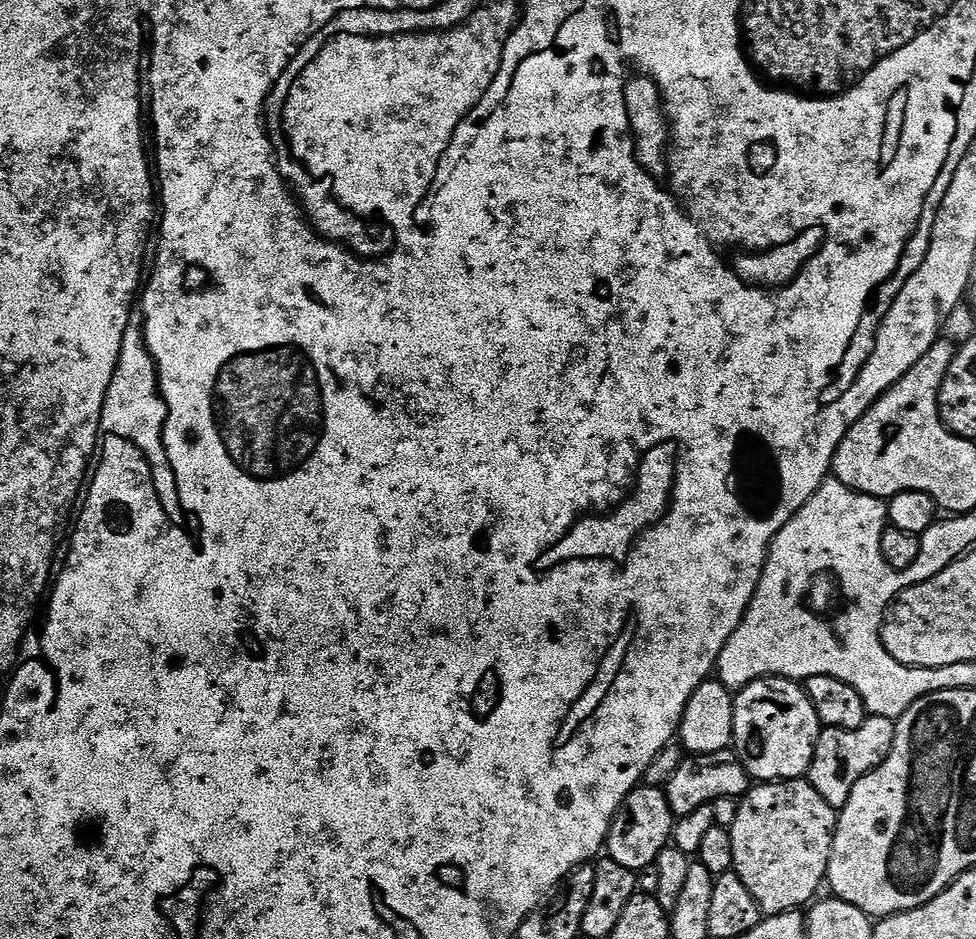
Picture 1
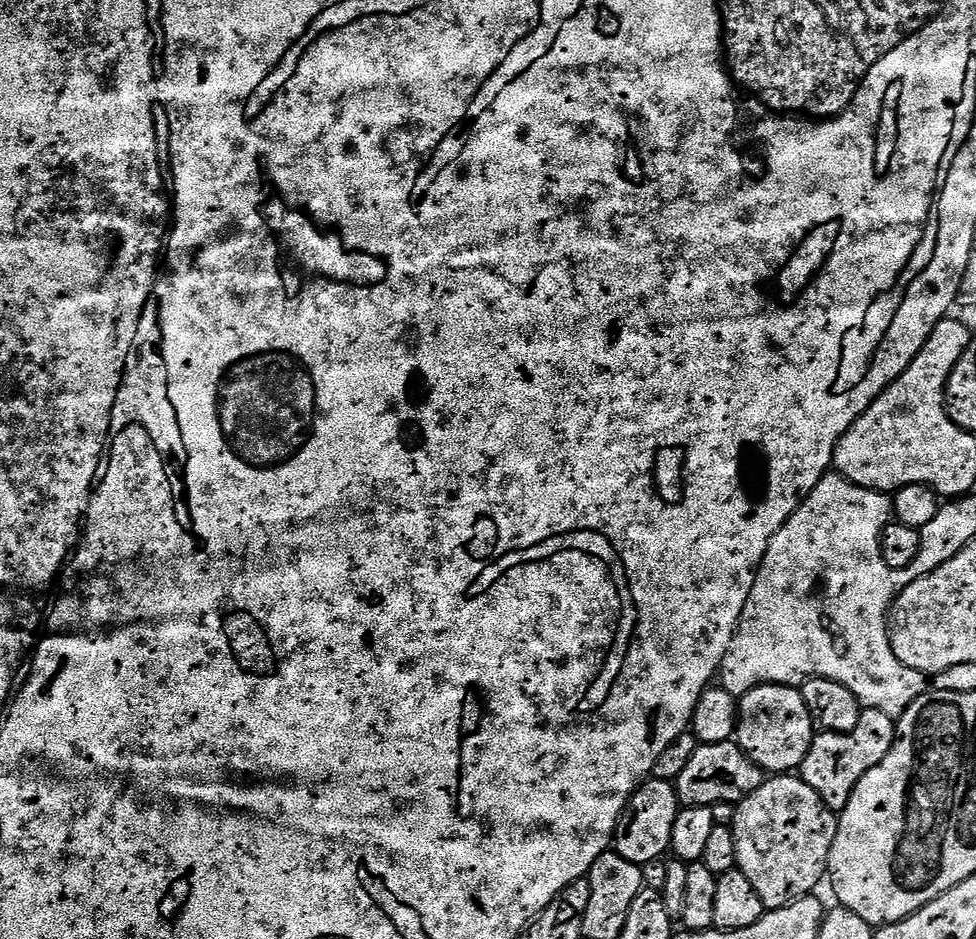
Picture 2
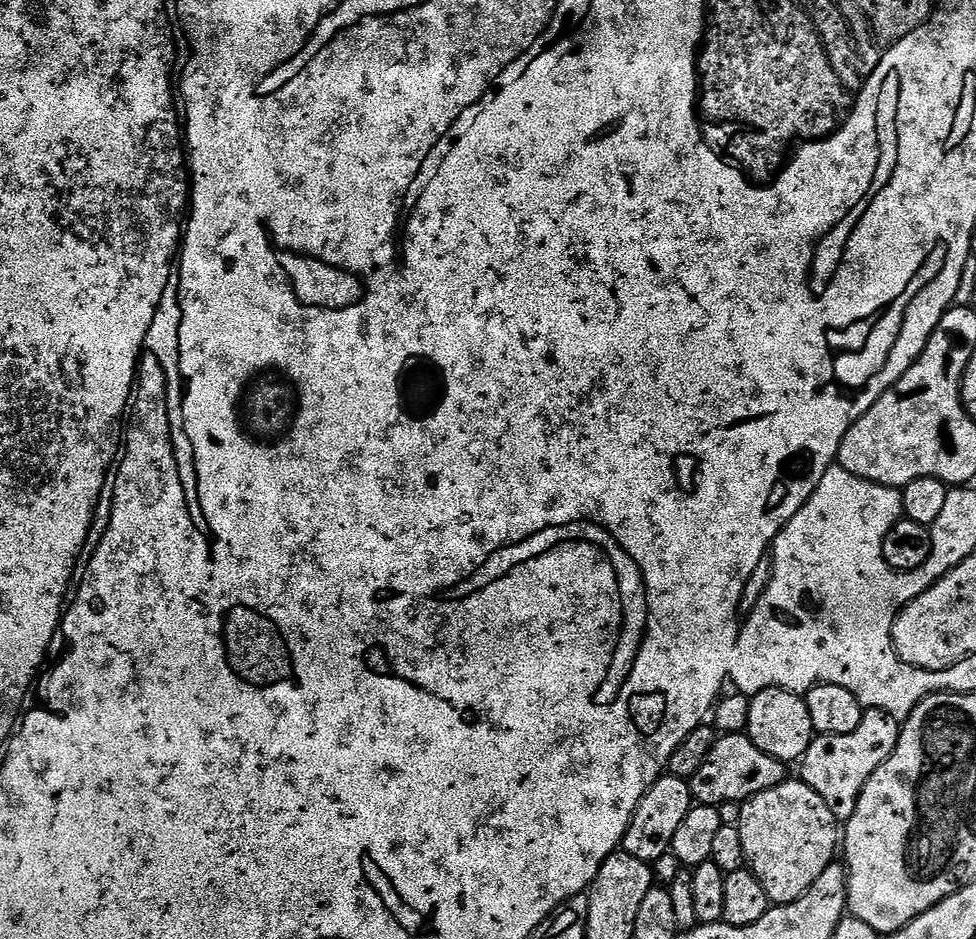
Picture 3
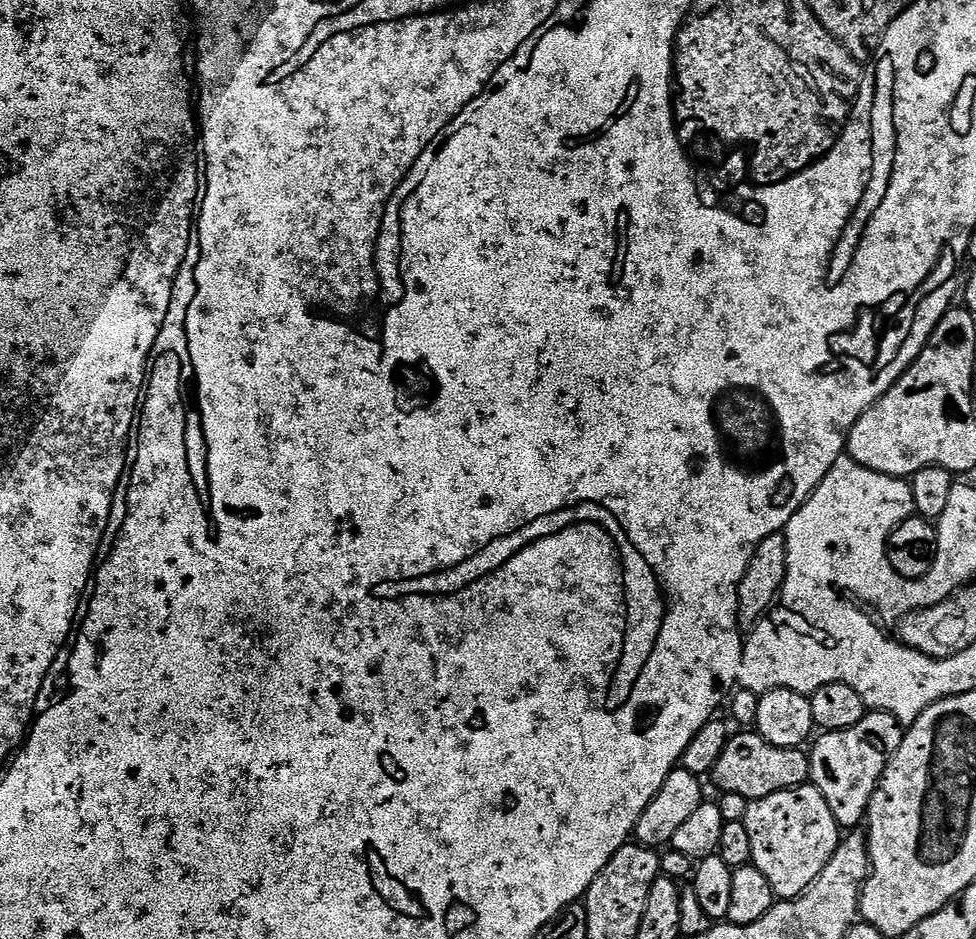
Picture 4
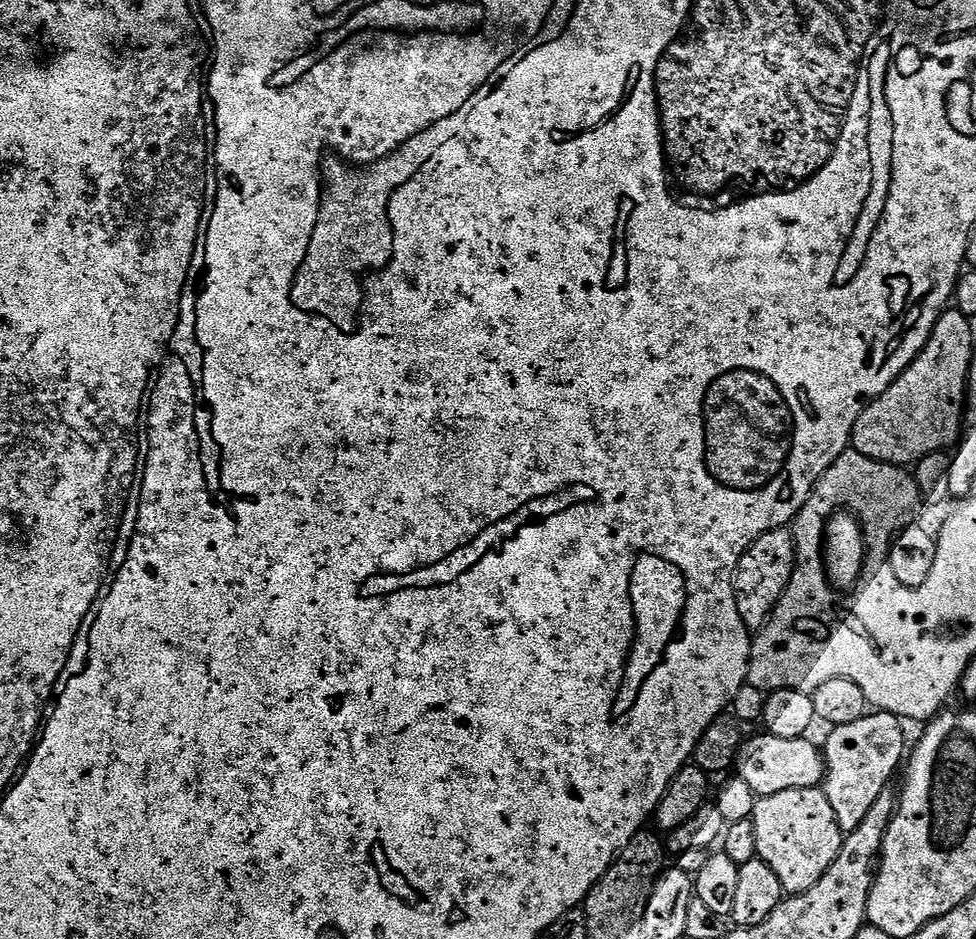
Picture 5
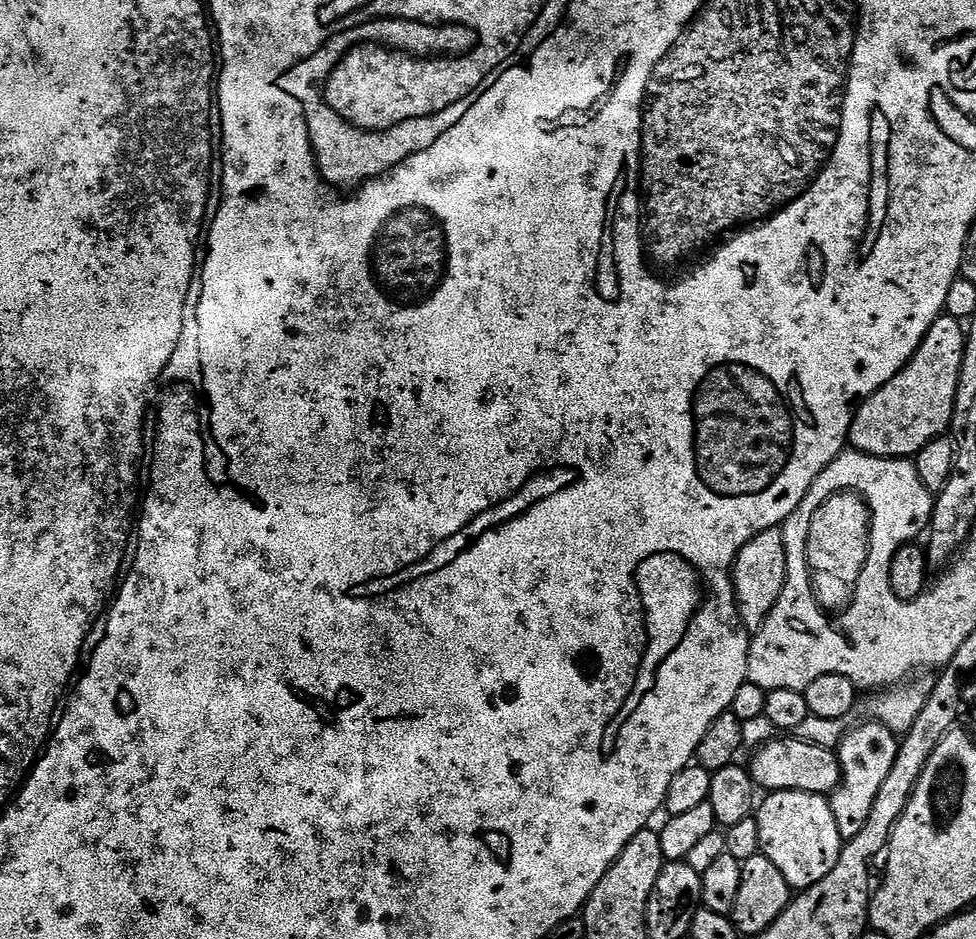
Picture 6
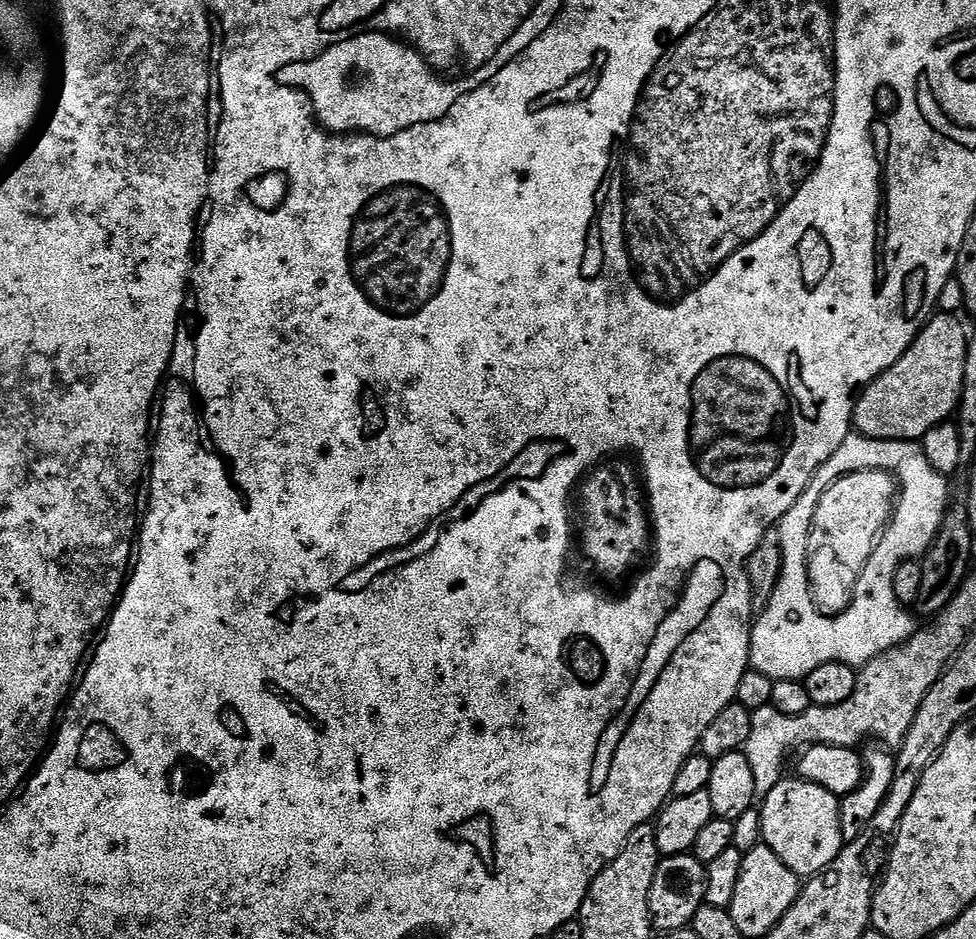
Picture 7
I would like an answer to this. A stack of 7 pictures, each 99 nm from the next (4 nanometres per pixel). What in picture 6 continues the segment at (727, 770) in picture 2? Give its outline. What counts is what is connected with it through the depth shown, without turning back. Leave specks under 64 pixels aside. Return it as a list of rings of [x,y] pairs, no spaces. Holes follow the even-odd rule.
[[[773,738],[755,749],[750,763],[752,779],[761,789],[774,792],[809,792],[828,796],[840,784],[840,757],[833,749],[799,738]]]

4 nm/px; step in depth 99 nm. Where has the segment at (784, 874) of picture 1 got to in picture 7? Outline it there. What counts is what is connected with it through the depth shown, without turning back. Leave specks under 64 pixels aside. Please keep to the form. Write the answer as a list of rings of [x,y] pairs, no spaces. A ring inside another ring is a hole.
[[[782,778],[774,790],[762,801],[758,808],[758,823],[763,843],[767,844],[782,862],[795,876],[811,878],[819,876],[836,863],[838,854],[844,849],[846,837],[844,837],[845,825],[840,819],[841,797],[830,794],[830,790],[822,790],[822,786],[814,786],[814,782],[806,782],[799,778]]]

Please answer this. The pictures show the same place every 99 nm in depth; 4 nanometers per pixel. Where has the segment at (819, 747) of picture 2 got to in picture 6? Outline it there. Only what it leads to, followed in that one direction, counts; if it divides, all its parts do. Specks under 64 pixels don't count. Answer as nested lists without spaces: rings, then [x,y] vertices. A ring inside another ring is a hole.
[[[871,723],[853,732],[851,729],[838,745],[840,784],[831,793],[830,803],[834,810],[834,822],[838,822],[840,838],[844,842],[855,838],[866,826],[866,818],[870,818],[870,810],[874,810],[874,798],[878,798],[878,790],[882,782],[886,782],[890,766],[894,766],[894,758],[898,758],[900,740],[897,733],[885,724]]]

